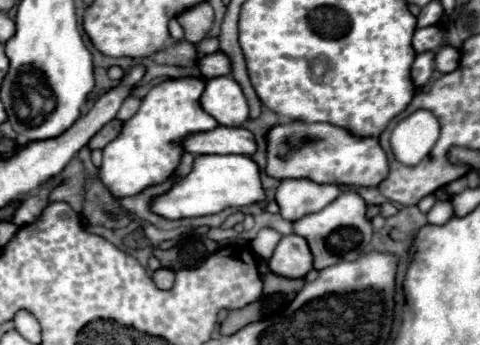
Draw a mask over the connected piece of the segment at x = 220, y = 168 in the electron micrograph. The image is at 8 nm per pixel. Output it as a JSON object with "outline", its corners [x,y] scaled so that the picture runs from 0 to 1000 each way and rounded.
{"outline":[[[417,449],[404,467],[404,490],[350,559],[333,565],[317,588],[317,612],[346,635],[421,629],[458,617],[471,600],[508,600],[550,583],[550,542],[542,525],[542,478],[517,449]]]}

